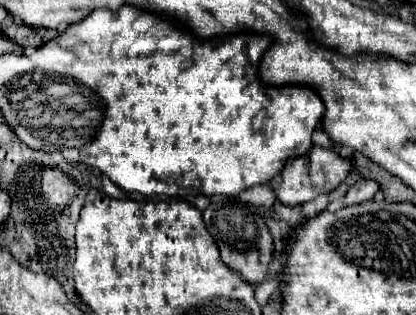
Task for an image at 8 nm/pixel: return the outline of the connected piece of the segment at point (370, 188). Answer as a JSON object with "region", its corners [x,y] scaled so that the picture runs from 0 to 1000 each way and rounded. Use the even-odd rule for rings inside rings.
{"region":[[[858,571],[829,616],[829,654],[873,648],[877,635],[897,635],[906,610],[906,578],[897,571]]]}

